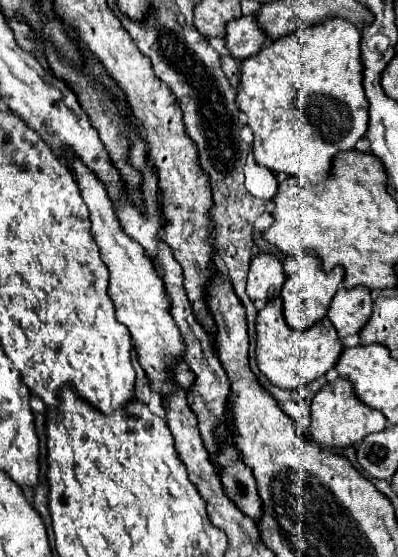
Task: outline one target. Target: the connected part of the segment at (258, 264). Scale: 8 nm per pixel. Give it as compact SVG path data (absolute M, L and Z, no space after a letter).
M257 254L251 260L247 296L251 300L271 300L281 294L285 282L283 264L273 254Z

